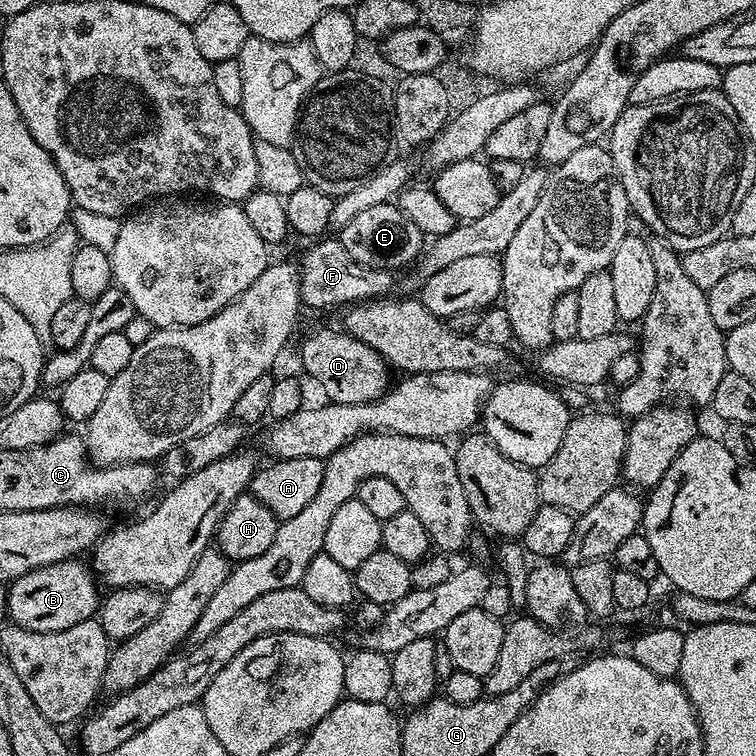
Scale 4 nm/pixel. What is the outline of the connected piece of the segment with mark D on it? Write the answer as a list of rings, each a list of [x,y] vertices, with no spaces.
[[[343,330],[337,332],[316,332],[304,340],[300,348],[300,364],[304,372],[325,392],[327,399],[334,404],[357,404],[374,402],[384,395],[390,387],[389,364],[383,355],[364,342],[358,342]]]

